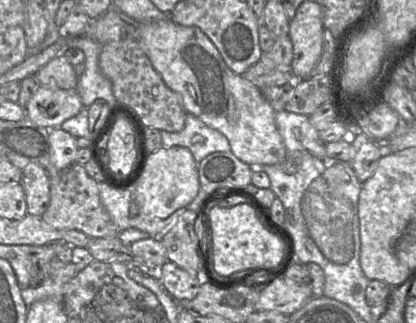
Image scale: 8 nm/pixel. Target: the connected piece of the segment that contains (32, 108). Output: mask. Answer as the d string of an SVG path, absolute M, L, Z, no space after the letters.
M40 86L25 106L26 118L36 124L55 128L84 108L77 89Z

